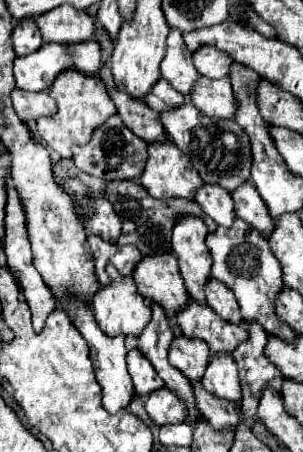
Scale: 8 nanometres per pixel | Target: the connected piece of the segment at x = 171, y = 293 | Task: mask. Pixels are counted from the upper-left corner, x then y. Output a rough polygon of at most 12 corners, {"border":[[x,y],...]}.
{"border":[[144,255],[132,277],[138,293],[170,319],[190,299],[174,255]]}

